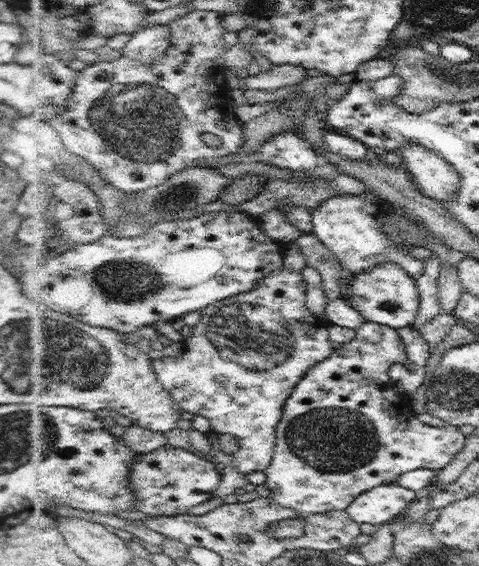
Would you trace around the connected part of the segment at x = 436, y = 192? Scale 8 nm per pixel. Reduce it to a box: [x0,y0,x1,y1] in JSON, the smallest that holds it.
[400,143,463,203]

